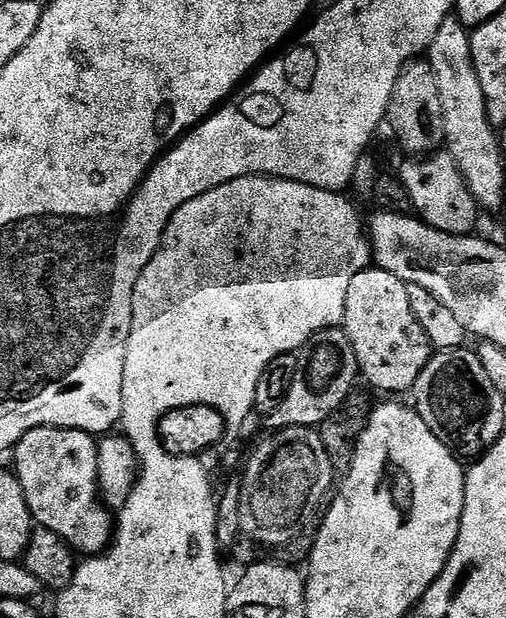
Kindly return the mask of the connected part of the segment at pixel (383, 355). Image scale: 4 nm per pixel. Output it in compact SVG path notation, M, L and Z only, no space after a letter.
M371 265L365 267L360 273L356 273L356 277L352 277L352 281L348 285L348 301L344 301L344 330L348 341L352 345L352 349L356 353L356 361L358 362L358 370L363 380L367 379L372 386L378 391L406 391L409 392L415 381L420 377L420 373L424 369L424 365L428 365L432 354L432 348L428 337L424 333L424 329L420 329L420 321L416 321L416 313L412 313L412 304L408 302L407 283L400 277L396 277L392 273L388 273L380 266Z

